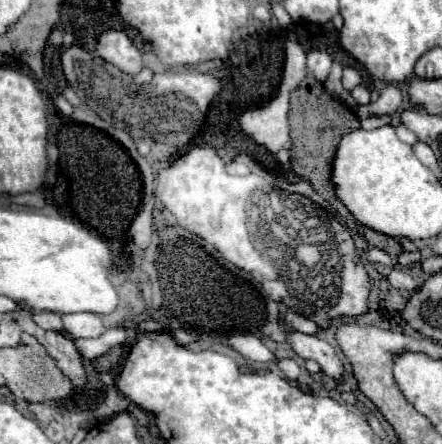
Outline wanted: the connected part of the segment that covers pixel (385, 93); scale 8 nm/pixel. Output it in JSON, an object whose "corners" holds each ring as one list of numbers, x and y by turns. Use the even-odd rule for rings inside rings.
{"corners":[[385,85,381,89,381,97,375,101,375,103,369,103,365,107,365,111,359,111,359,119,361,117,369,117,369,115,395,115,401,107,401,101,403,101,403,95,401,95,401,89,397,85]]}

